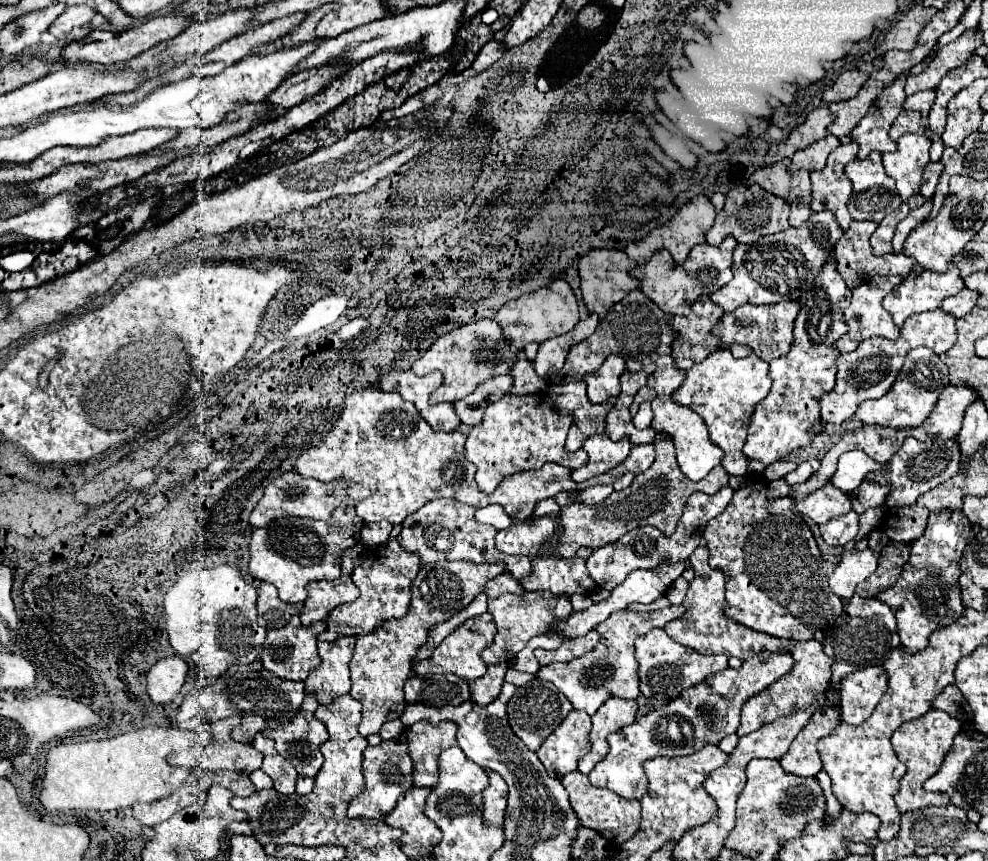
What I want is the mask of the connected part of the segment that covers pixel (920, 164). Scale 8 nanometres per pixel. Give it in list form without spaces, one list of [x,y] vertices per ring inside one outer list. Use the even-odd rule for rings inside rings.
[[[903,134],[897,140],[897,150],[883,154],[885,172],[897,182],[897,192],[903,200],[919,194],[921,174],[929,162],[931,140],[925,134]]]

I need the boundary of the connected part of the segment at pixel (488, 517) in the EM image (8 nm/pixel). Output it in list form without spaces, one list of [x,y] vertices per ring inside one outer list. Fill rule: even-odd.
[[[491,504],[487,508],[481,508],[475,512],[475,518],[477,522],[481,524],[493,524],[497,530],[503,530],[503,528],[509,528],[511,526],[511,518],[505,514],[505,510],[497,504]]]

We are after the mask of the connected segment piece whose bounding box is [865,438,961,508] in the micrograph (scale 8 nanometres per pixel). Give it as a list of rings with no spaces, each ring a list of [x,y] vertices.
[[[905,438],[903,446],[899,448],[899,452],[889,460],[885,470],[877,470],[877,472],[869,472],[865,478],[869,478],[875,484],[885,484],[889,486],[889,494],[885,498],[887,508],[897,508],[897,506],[911,506],[921,494],[925,494],[927,490],[939,486],[941,482],[949,480],[953,474],[957,474],[959,470],[959,446],[955,440],[925,440],[919,442],[915,438]]]

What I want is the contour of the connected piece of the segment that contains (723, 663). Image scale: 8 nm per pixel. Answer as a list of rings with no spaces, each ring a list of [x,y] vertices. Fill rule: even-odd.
[[[653,628],[649,634],[643,638],[639,636],[635,642],[635,658],[639,664],[639,688],[645,698],[655,698],[655,696],[667,696],[675,698],[683,688],[691,688],[699,682],[703,682],[709,674],[721,672],[727,668],[727,658],[721,656],[703,656],[697,654],[695,650],[689,650],[677,642],[673,642],[663,628]]]

